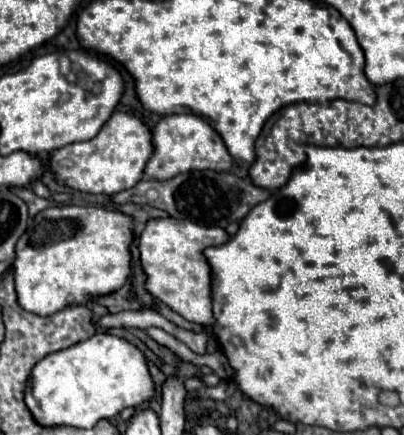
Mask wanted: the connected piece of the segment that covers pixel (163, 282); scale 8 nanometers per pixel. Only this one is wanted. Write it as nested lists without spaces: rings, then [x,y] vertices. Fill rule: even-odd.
[[[173,217],[149,219],[139,235],[139,265],[145,273],[145,289],[169,309],[187,321],[213,325],[211,313],[211,269],[201,255],[205,247],[223,245],[229,235],[221,227],[205,227],[193,221],[177,221]]]

